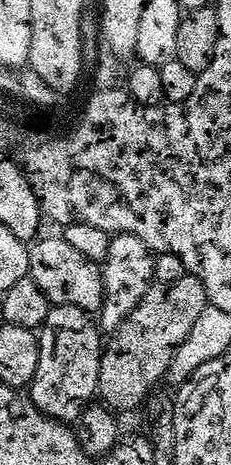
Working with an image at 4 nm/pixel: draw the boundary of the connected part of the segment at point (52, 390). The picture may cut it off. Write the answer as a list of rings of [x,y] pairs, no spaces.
[[[52,305],[45,317],[43,326],[38,328],[39,356],[37,357],[37,373],[33,377],[29,388],[29,394],[33,405],[37,405],[39,411],[51,419],[58,419],[61,423],[74,424],[74,419],[83,411],[83,406],[90,399],[94,400],[99,386],[99,366],[105,346],[101,328],[88,312],[73,305]]]

